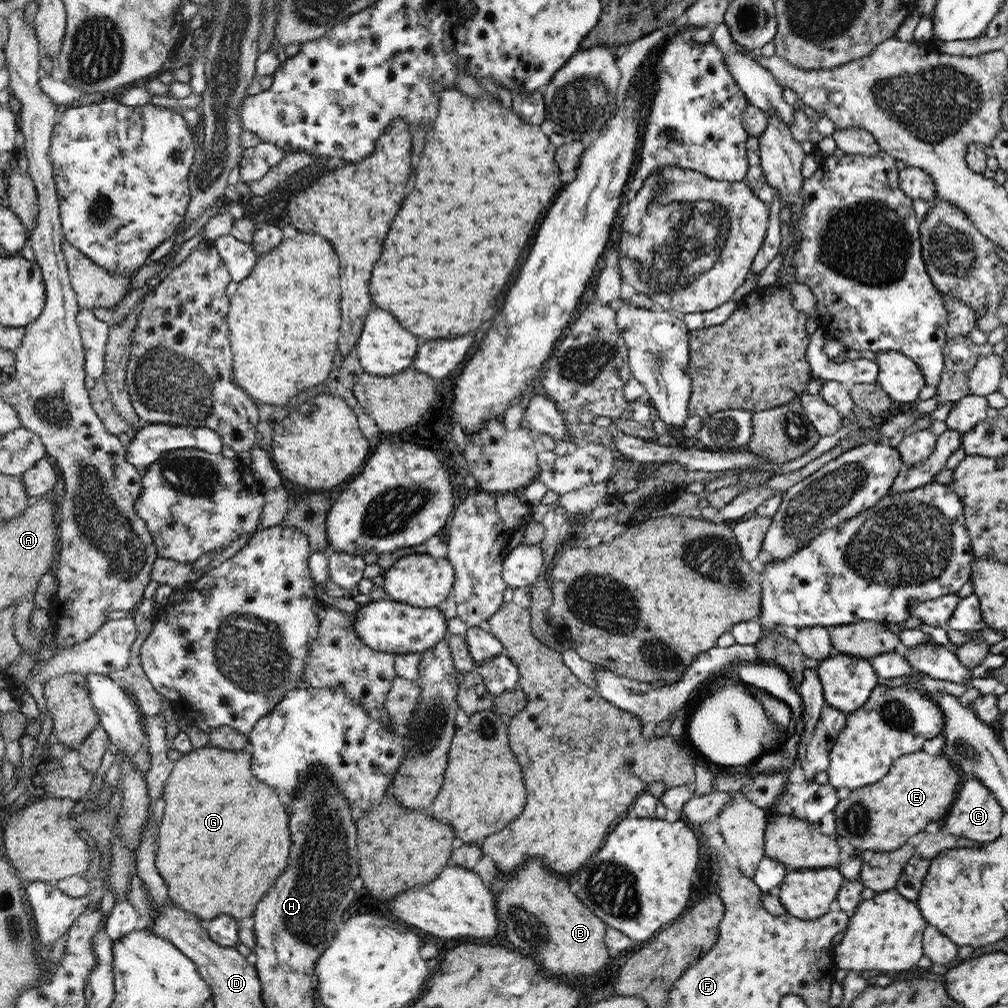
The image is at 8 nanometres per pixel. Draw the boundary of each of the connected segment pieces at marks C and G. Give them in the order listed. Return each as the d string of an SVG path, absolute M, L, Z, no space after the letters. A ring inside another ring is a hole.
M975 776L966 777L964 784L958 791L957 798L953 802L954 810L946 816L944 830L948 830L954 836L964 837L982 844L992 843L1000 836L1000 820L1002 820L1002 806L997 801L996 795L980 779Z
M205 746L200 749L195 749L175 762L175 771L169 778L164 798L167 801L166 808L168 808L168 810L165 809L163 821L161 825L159 825L157 865L160 872L162 872L162 876L166 878L168 886L170 886L170 896L172 896L180 906L184 906L184 910L190 910L191 913L203 918L205 923L222 914L230 914L232 918L238 918L239 922L245 918L252 917L256 906L258 906L258 902L262 900L262 896L265 896L266 892L268 892L270 888L273 888L276 878L281 876L282 870L286 868L286 864L288 864L288 852L290 852L288 812L280 806L278 794L276 794L270 786L262 784L253 773L252 755L242 750L229 751L214 746Z

